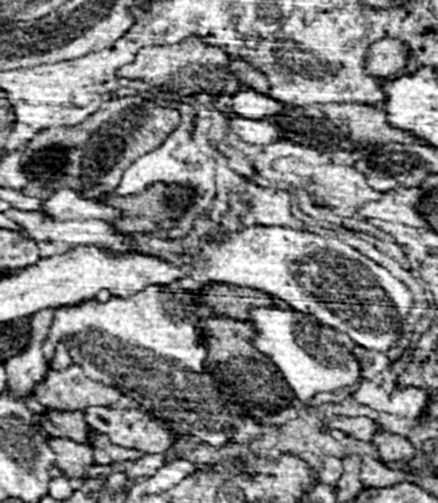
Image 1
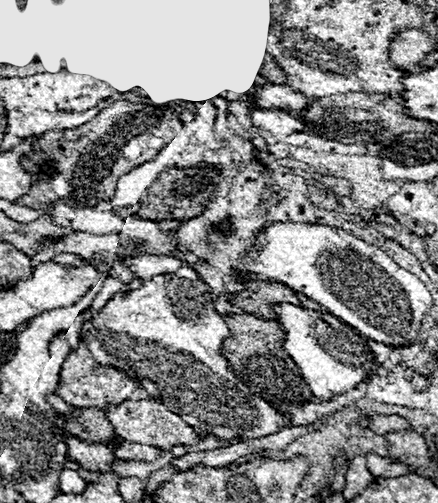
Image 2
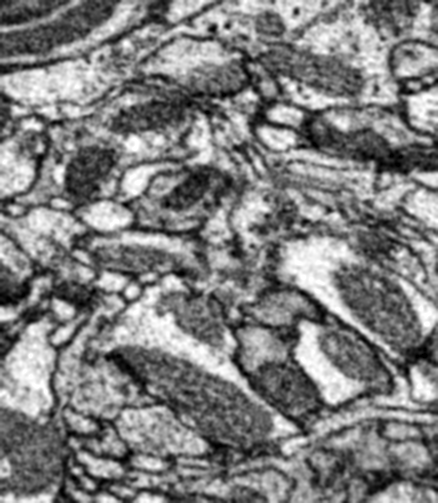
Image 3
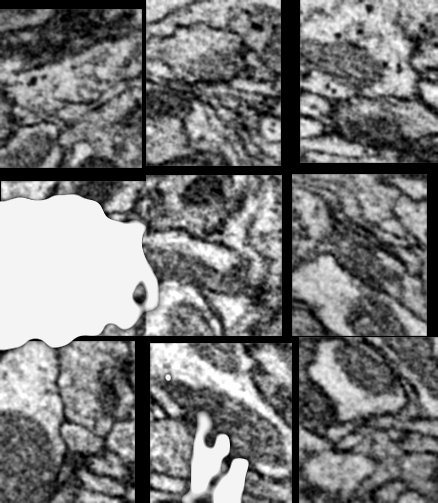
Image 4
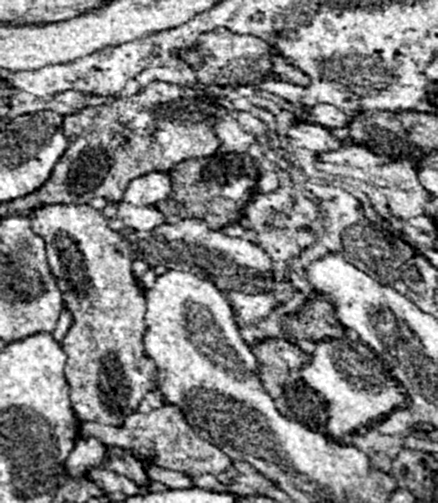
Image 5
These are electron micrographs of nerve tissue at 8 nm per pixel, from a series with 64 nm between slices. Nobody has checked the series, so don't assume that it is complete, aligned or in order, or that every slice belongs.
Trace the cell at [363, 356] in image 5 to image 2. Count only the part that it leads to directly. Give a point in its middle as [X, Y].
[333, 360]

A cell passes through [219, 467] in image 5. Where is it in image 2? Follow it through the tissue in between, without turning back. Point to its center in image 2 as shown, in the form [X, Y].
[149, 423]

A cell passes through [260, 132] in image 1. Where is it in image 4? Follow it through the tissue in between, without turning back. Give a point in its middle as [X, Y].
[273, 129]

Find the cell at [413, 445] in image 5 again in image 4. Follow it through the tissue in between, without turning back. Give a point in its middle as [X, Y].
[412, 442]

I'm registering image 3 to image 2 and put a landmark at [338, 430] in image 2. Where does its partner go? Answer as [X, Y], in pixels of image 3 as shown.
[337, 435]

